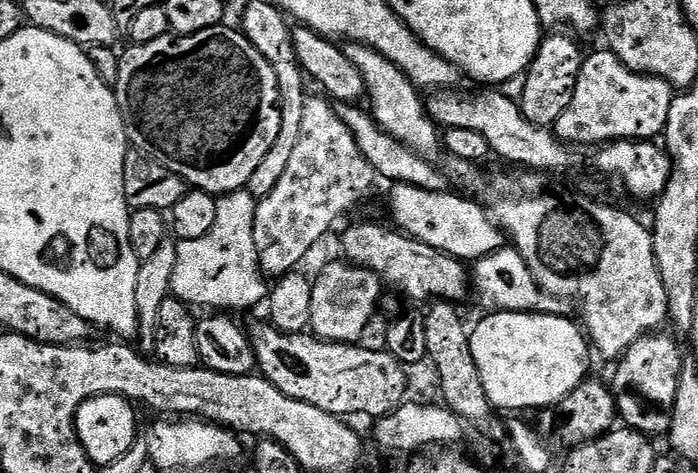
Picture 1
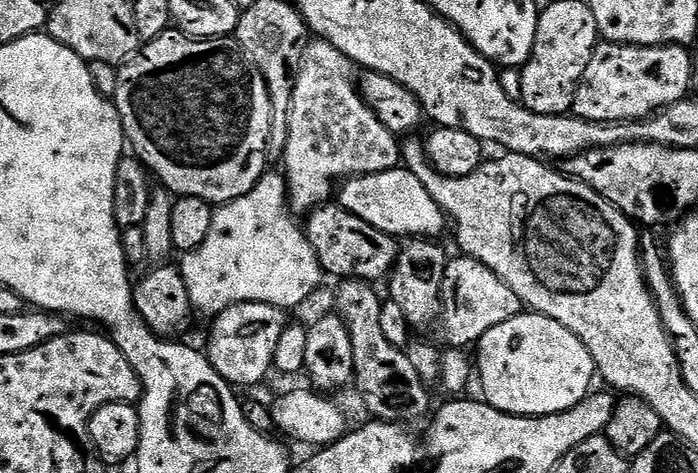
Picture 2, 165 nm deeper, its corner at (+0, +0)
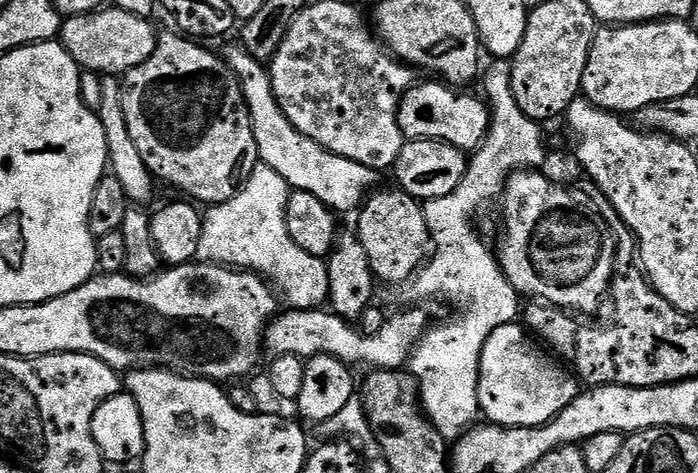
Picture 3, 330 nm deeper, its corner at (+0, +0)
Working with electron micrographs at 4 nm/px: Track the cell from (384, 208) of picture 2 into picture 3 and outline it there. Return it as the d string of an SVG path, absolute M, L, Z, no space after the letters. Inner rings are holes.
M239 43L223 49L222 55L225 62L232 67L233 74L239 78L244 91L246 106L252 119L254 142L258 142L260 163L270 166L270 170L277 174L282 174L289 189L314 194L318 202L337 214L352 211L355 213L369 193L379 185L376 183L379 182L381 173L377 169L362 166L362 162L354 162L350 158L342 158L326 151L318 146L318 142L306 138L306 134L298 131L278 106L269 69L261 61L255 60Z

